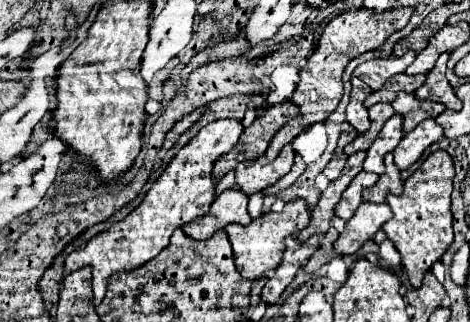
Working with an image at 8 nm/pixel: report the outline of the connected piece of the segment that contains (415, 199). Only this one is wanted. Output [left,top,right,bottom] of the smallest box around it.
[384,151,454,289]

